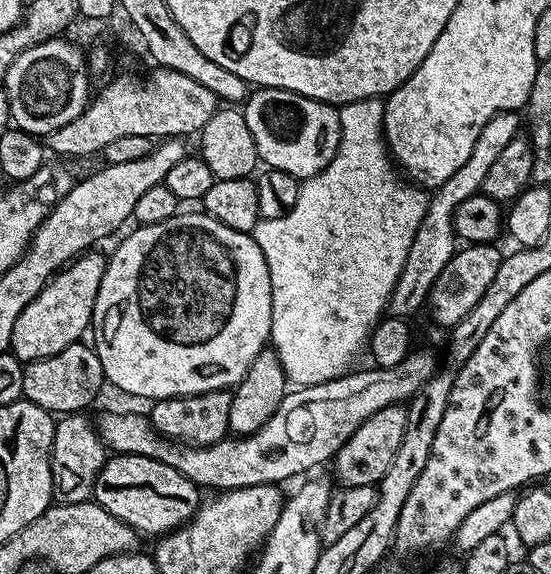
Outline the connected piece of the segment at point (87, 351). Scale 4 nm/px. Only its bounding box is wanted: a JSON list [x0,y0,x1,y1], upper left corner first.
[22,342,105,414]

